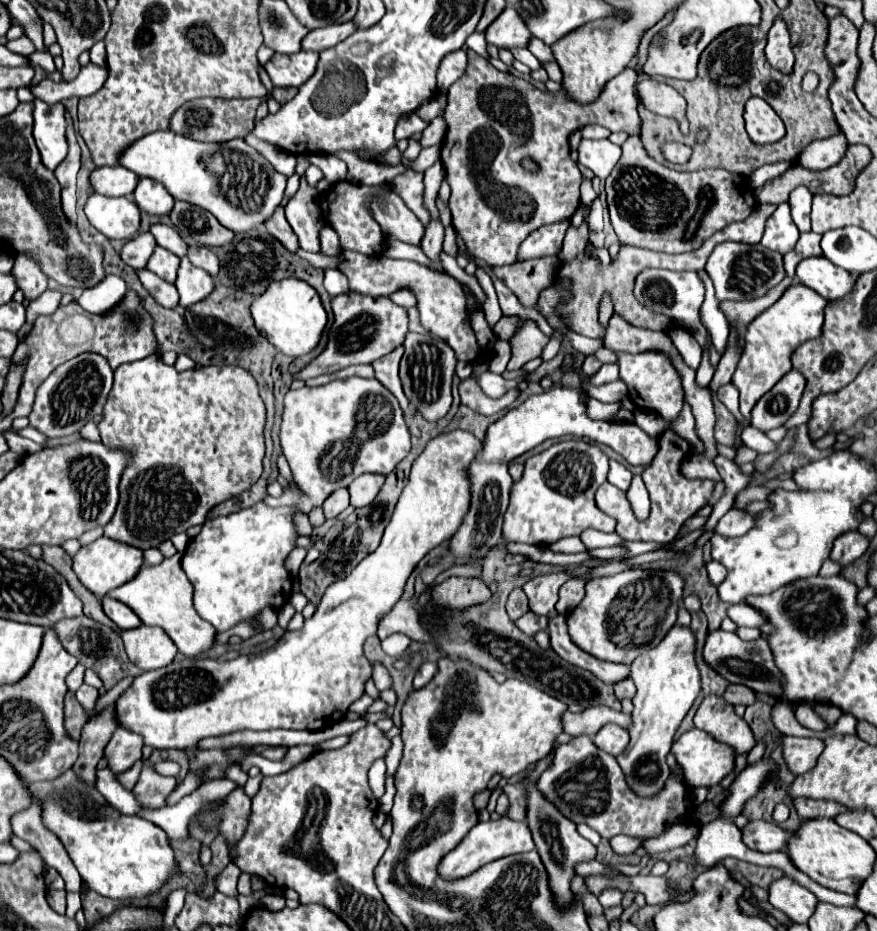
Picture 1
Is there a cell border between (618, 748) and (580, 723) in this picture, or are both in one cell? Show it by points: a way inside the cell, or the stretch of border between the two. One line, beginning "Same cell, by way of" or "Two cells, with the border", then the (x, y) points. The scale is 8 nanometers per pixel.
Two cells, with the border (593, 738), (594, 736), (597, 736), (597, 733), (603, 728), (603, 725), (606, 724), (617, 724), (622, 728), (629, 729)

